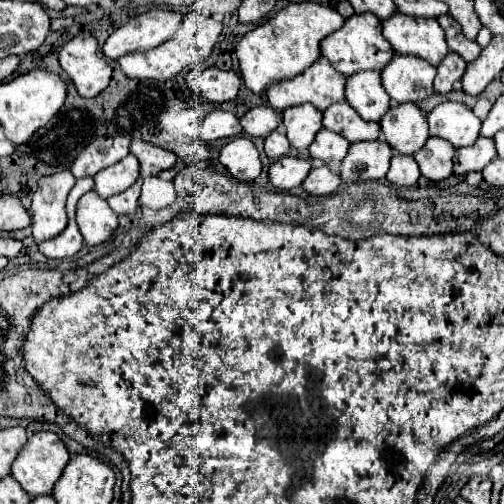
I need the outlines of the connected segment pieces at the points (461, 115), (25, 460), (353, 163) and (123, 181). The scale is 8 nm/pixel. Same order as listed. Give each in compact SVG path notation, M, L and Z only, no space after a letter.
M442 102L428 114L430 124L430 136L440 136L448 142L452 142L454 148L470 146L480 136L480 118L474 116L474 112L460 102Z
M36 432L28 438L12 464L12 476L30 496L52 494L70 454L54 432Z
M382 140L356 142L350 146L346 158L342 160L340 178L346 186L356 182L380 180L386 176L392 156L392 148Z
M128 154L124 160L116 162L116 166L108 166L104 170L100 170L100 174L94 176L94 190L102 196L102 198L110 198L112 194L118 194L126 188L130 188L136 180L138 180L138 158L134 154Z

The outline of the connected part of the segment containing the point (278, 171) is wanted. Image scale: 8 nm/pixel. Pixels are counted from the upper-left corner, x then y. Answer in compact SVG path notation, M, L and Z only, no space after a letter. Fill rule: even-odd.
M284 156L272 164L268 176L274 188L290 190L290 188L300 186L310 170L312 170L310 160L304 160L298 156Z

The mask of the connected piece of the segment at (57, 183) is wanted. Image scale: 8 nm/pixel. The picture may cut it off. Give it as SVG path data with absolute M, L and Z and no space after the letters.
M62 170L38 180L38 188L32 196L32 224L34 240L42 242L58 236L66 228L66 196L72 190L76 178L70 170Z

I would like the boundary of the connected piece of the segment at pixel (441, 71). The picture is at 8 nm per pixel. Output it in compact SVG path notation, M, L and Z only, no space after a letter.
M448 52L444 56L444 62L440 62L440 66L436 68L438 74L436 74L436 92L440 94L448 94L454 90L454 82L458 82L466 70L466 62L458 56L458 54L452 54Z

